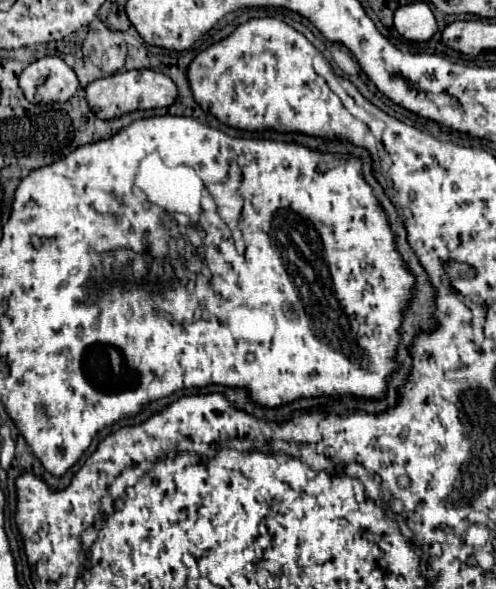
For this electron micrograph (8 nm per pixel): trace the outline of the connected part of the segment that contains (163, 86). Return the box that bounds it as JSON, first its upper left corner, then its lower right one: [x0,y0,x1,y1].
[85,69,177,119]

